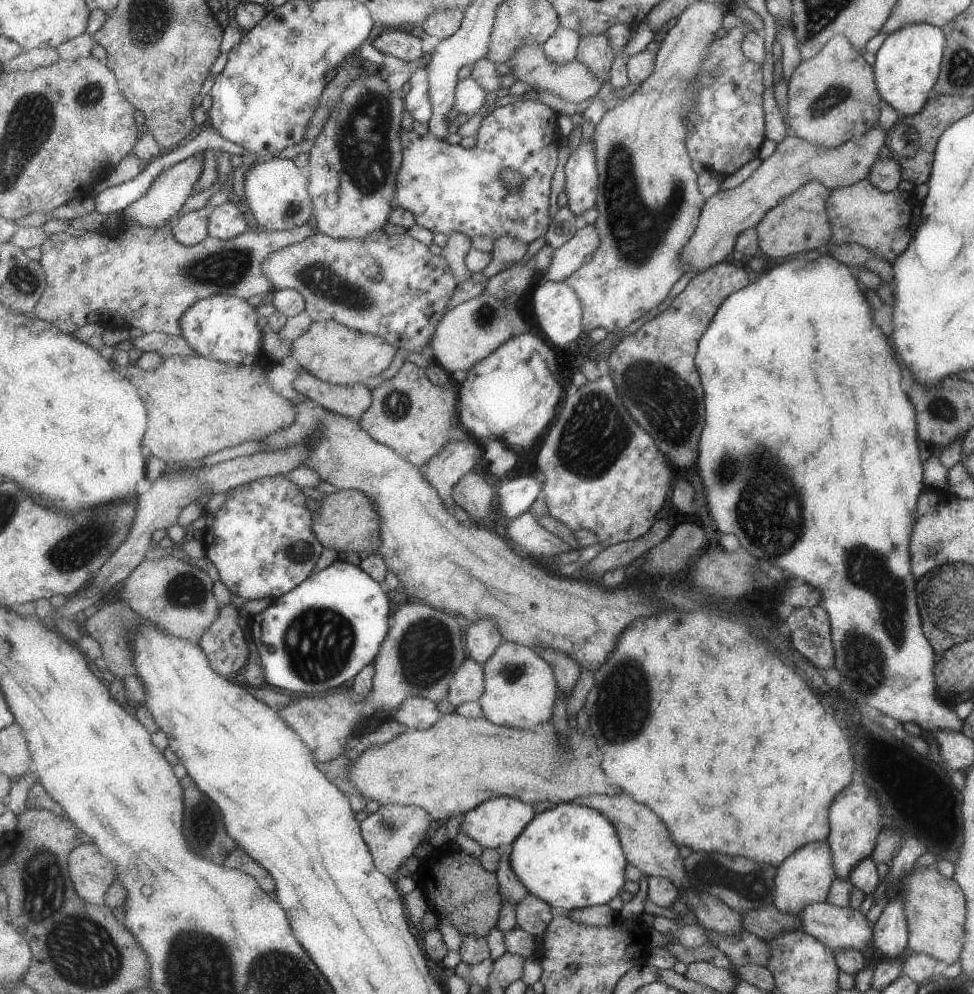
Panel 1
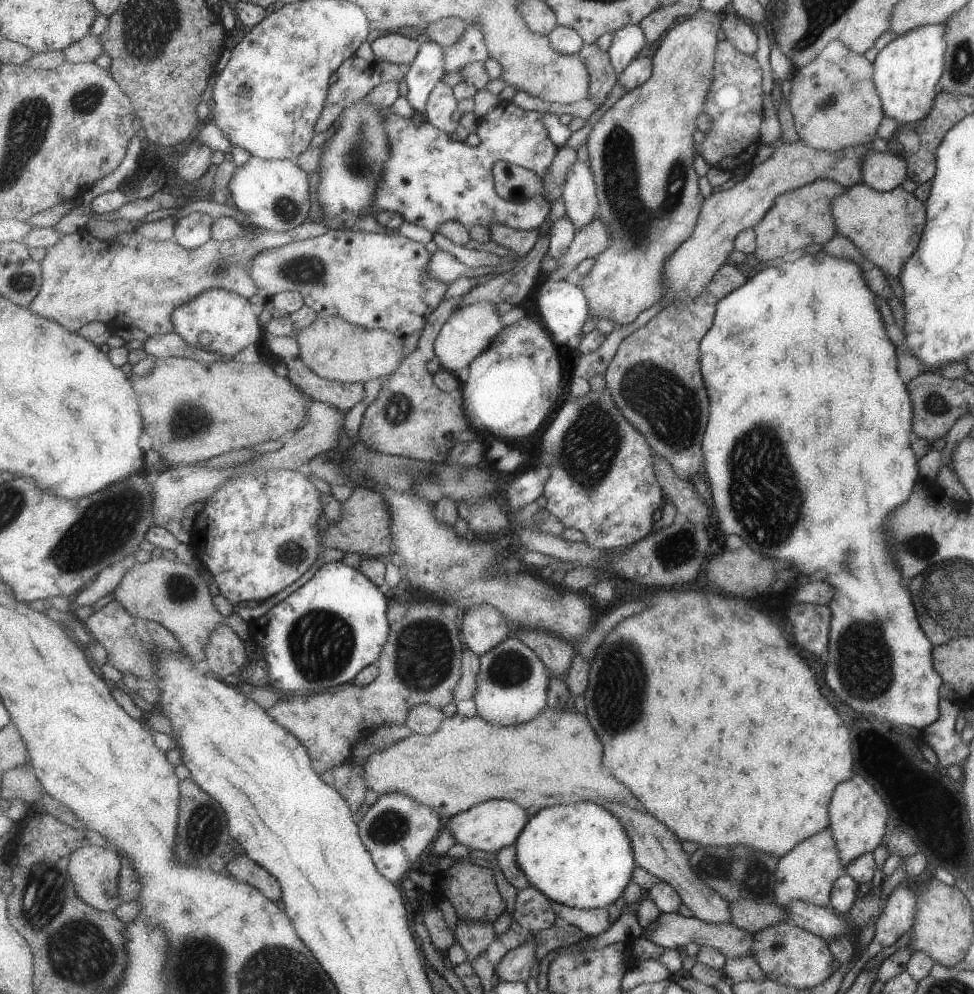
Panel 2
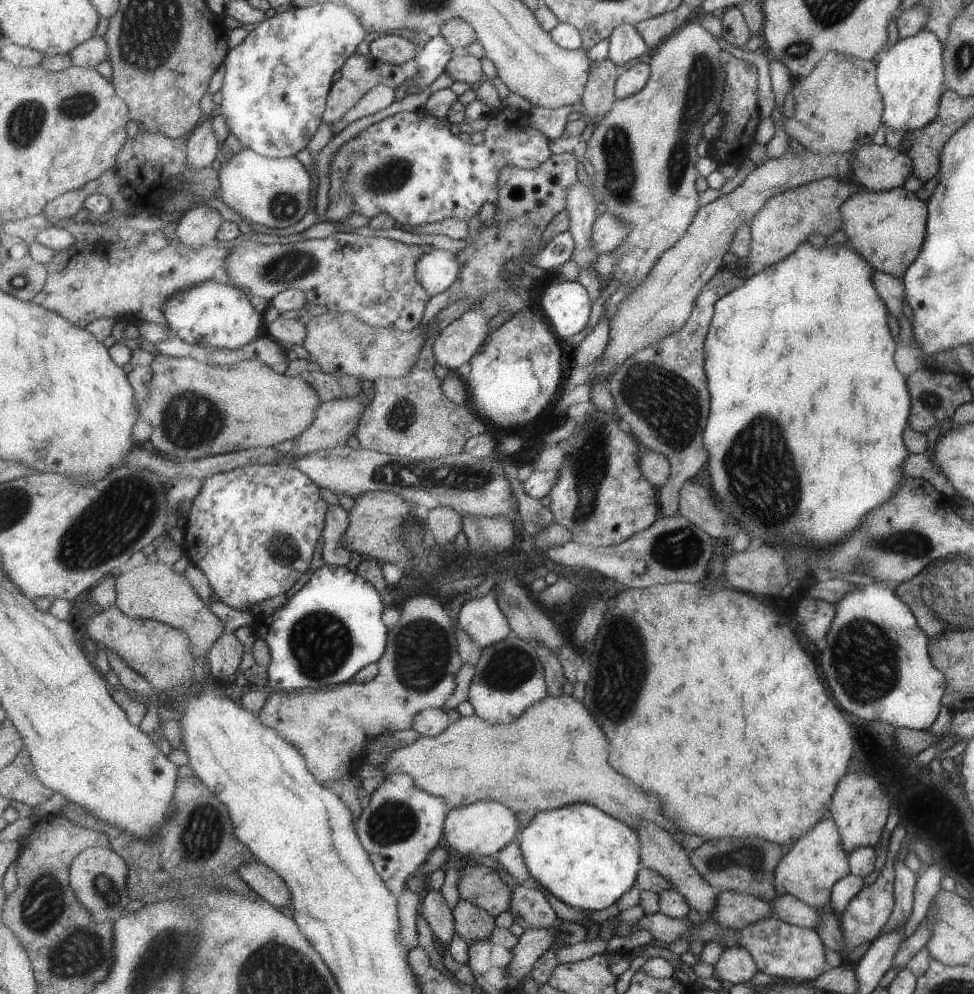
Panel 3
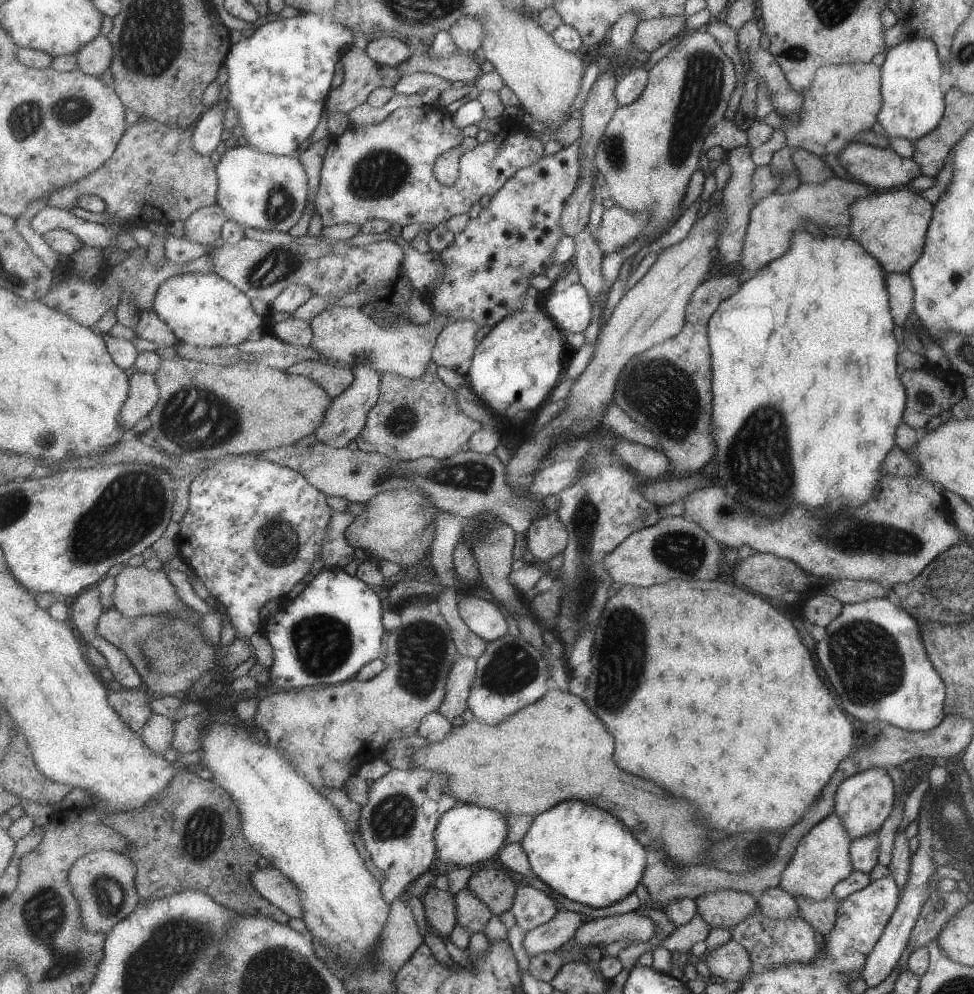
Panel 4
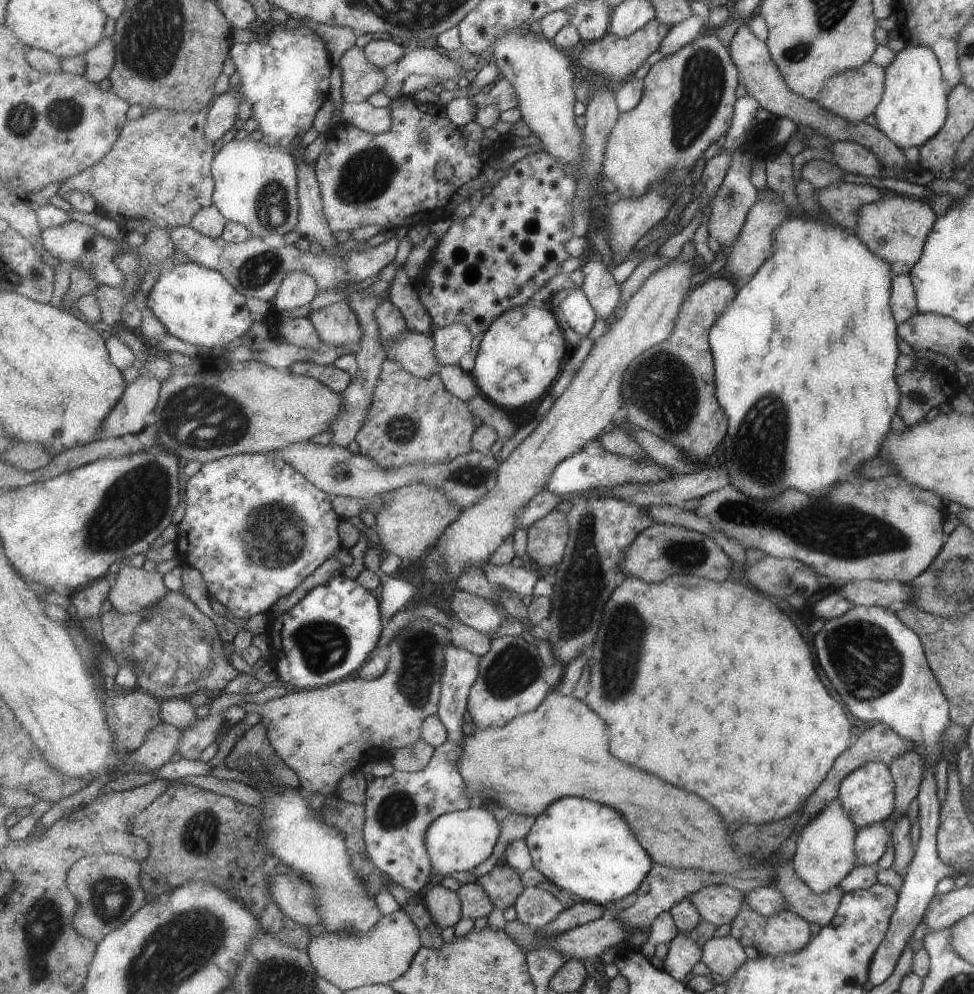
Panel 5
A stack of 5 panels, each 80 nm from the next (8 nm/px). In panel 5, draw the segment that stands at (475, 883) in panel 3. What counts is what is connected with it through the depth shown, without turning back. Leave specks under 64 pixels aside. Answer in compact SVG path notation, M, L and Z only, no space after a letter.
M502 861L497 863L490 872L477 879L476 883L487 892L495 909L506 910L515 907L517 900L526 890L521 881L522 876Z

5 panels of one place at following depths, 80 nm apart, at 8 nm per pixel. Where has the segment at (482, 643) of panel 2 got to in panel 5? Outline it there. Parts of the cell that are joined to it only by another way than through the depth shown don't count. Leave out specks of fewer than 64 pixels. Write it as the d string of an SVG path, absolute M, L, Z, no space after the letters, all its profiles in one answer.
M457 588L451 594L450 610L470 628L491 636L503 626L504 613L500 612L487 598L461 591Z

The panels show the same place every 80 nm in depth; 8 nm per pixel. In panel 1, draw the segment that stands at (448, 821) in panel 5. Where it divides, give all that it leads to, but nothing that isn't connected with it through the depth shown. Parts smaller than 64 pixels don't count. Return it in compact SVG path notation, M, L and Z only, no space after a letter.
M498 796L486 800L477 808L466 812L459 830L475 840L483 849L495 848L497 850L503 844L512 845L515 839L529 826L540 809L540 806L530 805L513 797Z

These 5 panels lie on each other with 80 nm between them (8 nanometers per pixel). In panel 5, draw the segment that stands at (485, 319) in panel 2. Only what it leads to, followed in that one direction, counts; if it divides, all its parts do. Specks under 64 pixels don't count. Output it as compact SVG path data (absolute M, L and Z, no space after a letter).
M456 323L446 328L434 328L437 359L441 365L459 365L459 360L473 350L473 332L467 324Z

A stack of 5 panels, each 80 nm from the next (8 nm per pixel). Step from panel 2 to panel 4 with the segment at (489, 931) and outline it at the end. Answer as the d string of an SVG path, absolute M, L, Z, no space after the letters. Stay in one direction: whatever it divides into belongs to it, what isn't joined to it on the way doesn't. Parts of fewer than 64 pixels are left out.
M467 886L455 895L458 904L458 923L467 927L471 934L476 930L484 930L494 915L491 907Z

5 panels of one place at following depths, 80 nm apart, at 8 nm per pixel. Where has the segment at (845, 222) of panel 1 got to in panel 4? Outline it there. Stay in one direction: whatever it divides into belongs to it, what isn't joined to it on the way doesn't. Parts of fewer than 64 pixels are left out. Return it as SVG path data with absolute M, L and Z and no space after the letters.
M887 190L883 194L874 194L872 191L864 197L855 199L848 206L848 213L850 216L850 223L843 233L857 241L861 248L865 249L884 269L885 273L906 273L911 270L912 264L920 258L923 254L925 228L927 222L931 222L932 218L932 205L923 200L923 196L915 190Z

